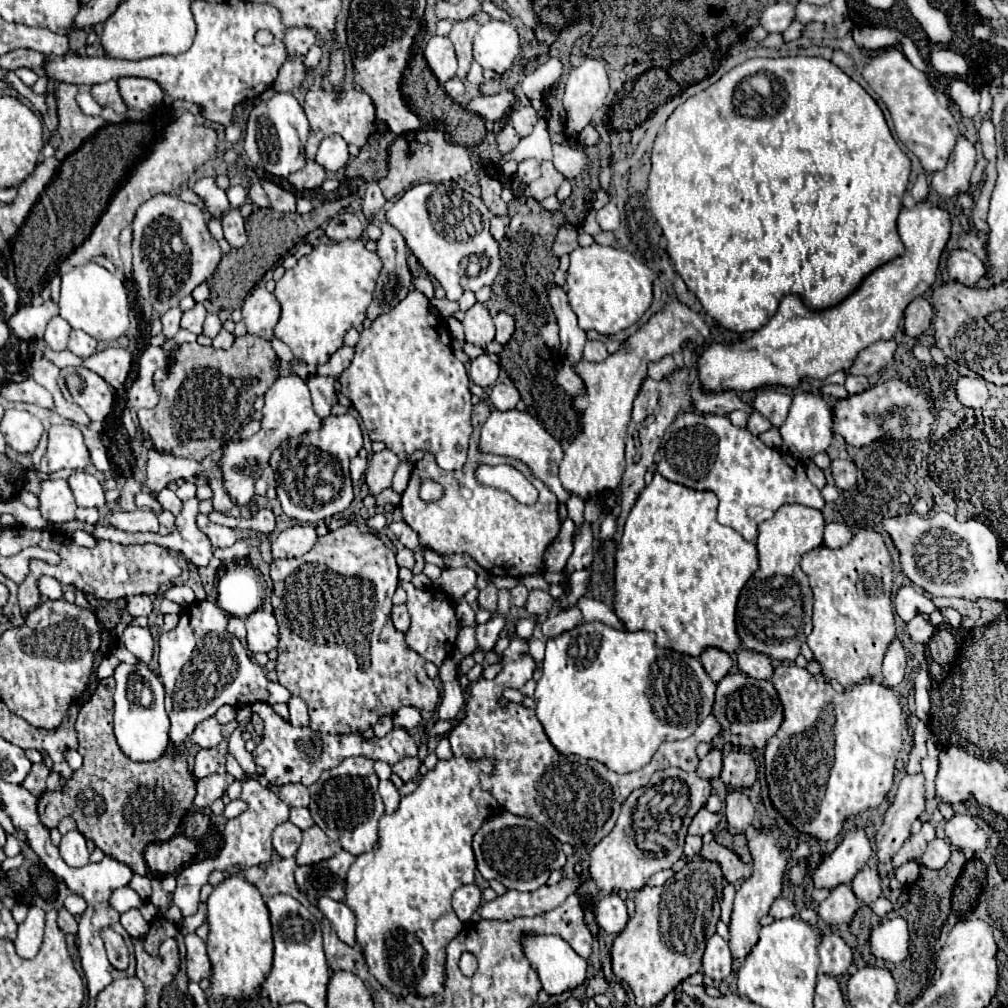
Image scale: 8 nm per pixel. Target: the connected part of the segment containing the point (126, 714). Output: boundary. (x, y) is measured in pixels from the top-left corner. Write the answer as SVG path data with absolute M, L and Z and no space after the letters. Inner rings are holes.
M119 664L115 670L115 718L113 718L113 728L115 728L115 738L121 748L121 752L133 760L133 762L155 762L159 760L169 744L169 718L163 708L163 684L157 680L157 676L145 666L145 664ZM139 672L139 678L147 678L147 686L151 686L153 692L153 704L151 706L141 706L131 702L129 698L129 684L131 678Z

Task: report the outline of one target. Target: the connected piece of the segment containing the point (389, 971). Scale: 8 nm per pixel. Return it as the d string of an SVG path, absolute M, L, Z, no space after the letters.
M451 758L451 760L439 760L435 770L427 772L425 776L421 776L419 784L417 784L417 790L403 796L401 798L401 804L399 804L399 810L395 814L383 814L381 820L379 820L379 840L375 844L375 848L371 852L365 852L365 854L359 854L355 858L355 862L351 864L349 872L347 872L347 880L345 880L345 904L355 912L357 916L357 942L361 944L363 948L363 956L365 956L365 962L369 966L369 972L377 978L377 982L387 988L395 998L403 998L405 994L415 994L415 996L433 996L433 994L439 994L443 992L443 986L445 986L445 948L447 944L455 938L455 934L459 934L459 930L463 930L463 922L459 922L457 914L451 910L451 896L453 892L463 886L463 884L471 884L473 878L475 878L475 856L471 854L471 838L475 834L475 830L479 830L479 826L499 810L495 798L491 798L491 794L487 794L487 790L481 788L481 782L477 778L479 772L491 772L491 766L493 762L471 762L467 758Z

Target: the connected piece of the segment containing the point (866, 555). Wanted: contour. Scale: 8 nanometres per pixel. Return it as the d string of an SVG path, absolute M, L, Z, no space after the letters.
M859 530L843 548L819 546L801 560L815 596L813 632L807 638L825 678L835 678L843 686L881 674L881 664L889 644L895 640L893 620L893 560L881 538L873 530Z

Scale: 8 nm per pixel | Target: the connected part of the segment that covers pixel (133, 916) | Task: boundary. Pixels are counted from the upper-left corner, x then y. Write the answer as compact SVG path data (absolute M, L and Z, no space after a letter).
M131 908L121 914L121 924L129 932L129 936L145 936L150 929L150 923L143 920L141 912L137 908Z

